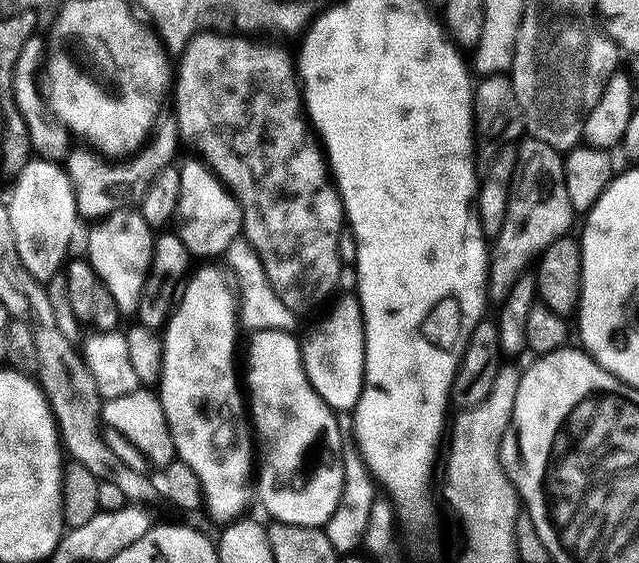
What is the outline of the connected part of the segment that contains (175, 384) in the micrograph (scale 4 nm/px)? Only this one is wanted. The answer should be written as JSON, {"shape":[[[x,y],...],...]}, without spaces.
{"shape":[[[220,264],[197,265],[183,283],[180,303],[169,316],[168,327],[162,330],[164,351],[158,393],[174,440],[176,458],[194,468],[194,476],[198,476],[204,489],[206,510],[220,524],[228,524],[239,519],[245,513],[243,510],[254,502],[254,431],[242,389],[242,374],[236,371],[236,341],[242,335],[238,290],[229,271],[223,265],[216,265]]]}

